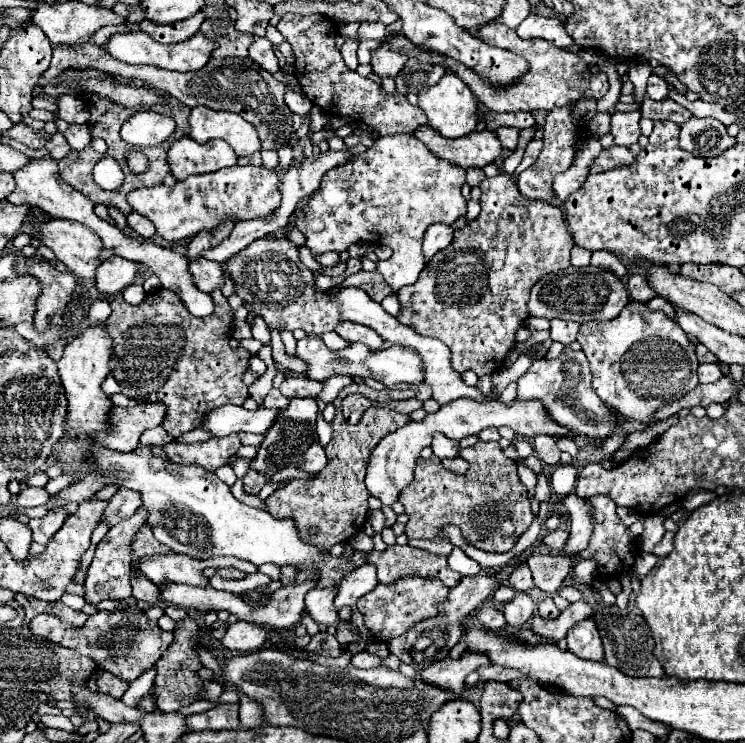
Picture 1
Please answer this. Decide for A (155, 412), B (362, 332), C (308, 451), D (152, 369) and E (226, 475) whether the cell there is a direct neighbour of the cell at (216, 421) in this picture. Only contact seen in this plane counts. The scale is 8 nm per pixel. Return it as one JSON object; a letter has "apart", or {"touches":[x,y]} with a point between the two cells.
{"A":"apart","B":"apart","C":{"touches":[274,422]},"D":{"touches":[219,407]},"E":"apart"}

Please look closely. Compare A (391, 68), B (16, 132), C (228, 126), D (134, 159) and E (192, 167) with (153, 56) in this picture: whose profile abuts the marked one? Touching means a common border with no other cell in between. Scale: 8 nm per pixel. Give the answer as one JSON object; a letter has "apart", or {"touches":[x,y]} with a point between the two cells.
{"A":"apart","B":"apart","C":"apart","D":"apart","E":"apart"}

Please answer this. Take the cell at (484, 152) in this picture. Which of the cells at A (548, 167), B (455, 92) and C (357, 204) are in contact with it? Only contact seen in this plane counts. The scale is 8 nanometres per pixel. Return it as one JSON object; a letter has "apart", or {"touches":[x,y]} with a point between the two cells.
{"A":"apart","B":{"touches":[449,138]},"C":{"touches":[436,155]}}

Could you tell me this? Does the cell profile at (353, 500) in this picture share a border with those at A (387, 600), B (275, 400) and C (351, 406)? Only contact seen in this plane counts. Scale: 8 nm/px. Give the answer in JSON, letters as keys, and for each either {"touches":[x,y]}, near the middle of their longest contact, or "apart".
{"A":"apart","B":"apart","C":{"touches":[346,419]}}

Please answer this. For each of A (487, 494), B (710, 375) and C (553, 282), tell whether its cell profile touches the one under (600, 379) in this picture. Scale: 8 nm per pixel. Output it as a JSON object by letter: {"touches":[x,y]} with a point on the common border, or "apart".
{"A":"apart","B":{"touches":[696,373]},"C":{"touches":[606,320]}}

